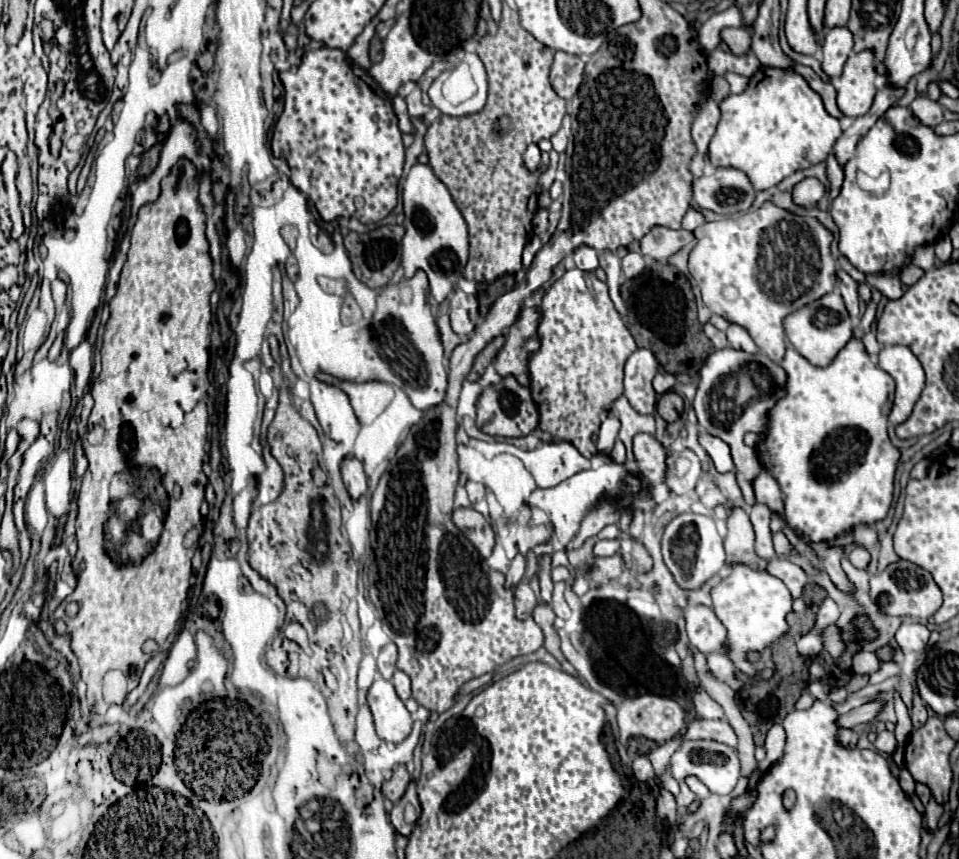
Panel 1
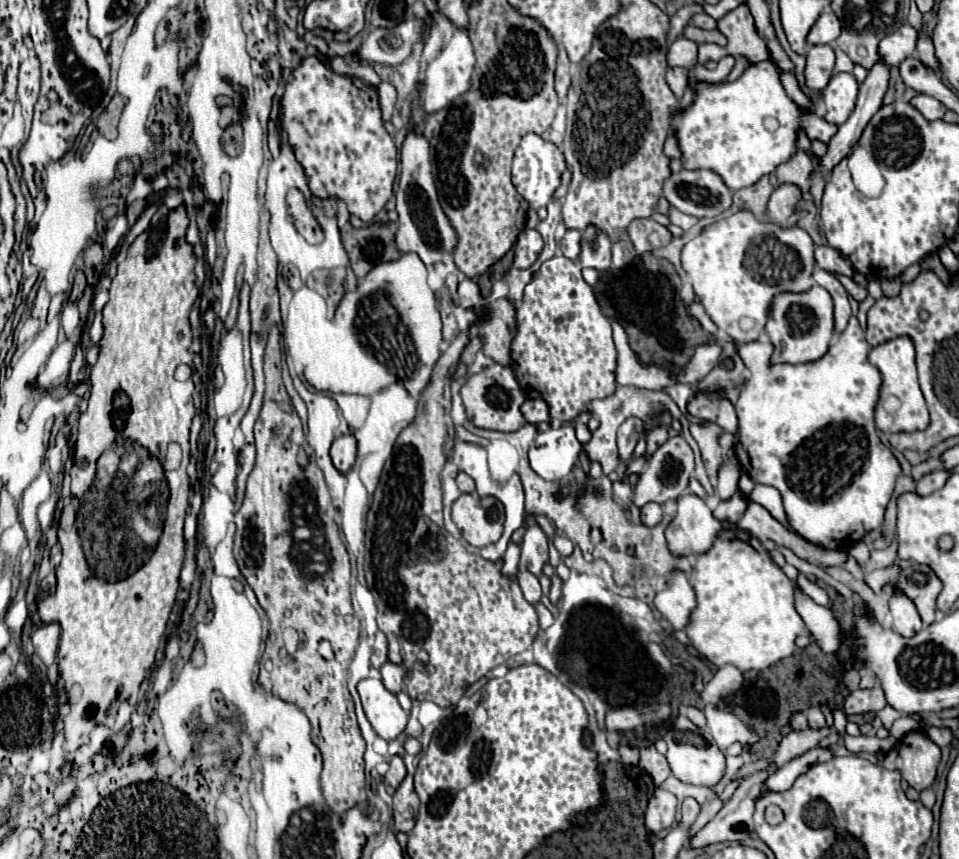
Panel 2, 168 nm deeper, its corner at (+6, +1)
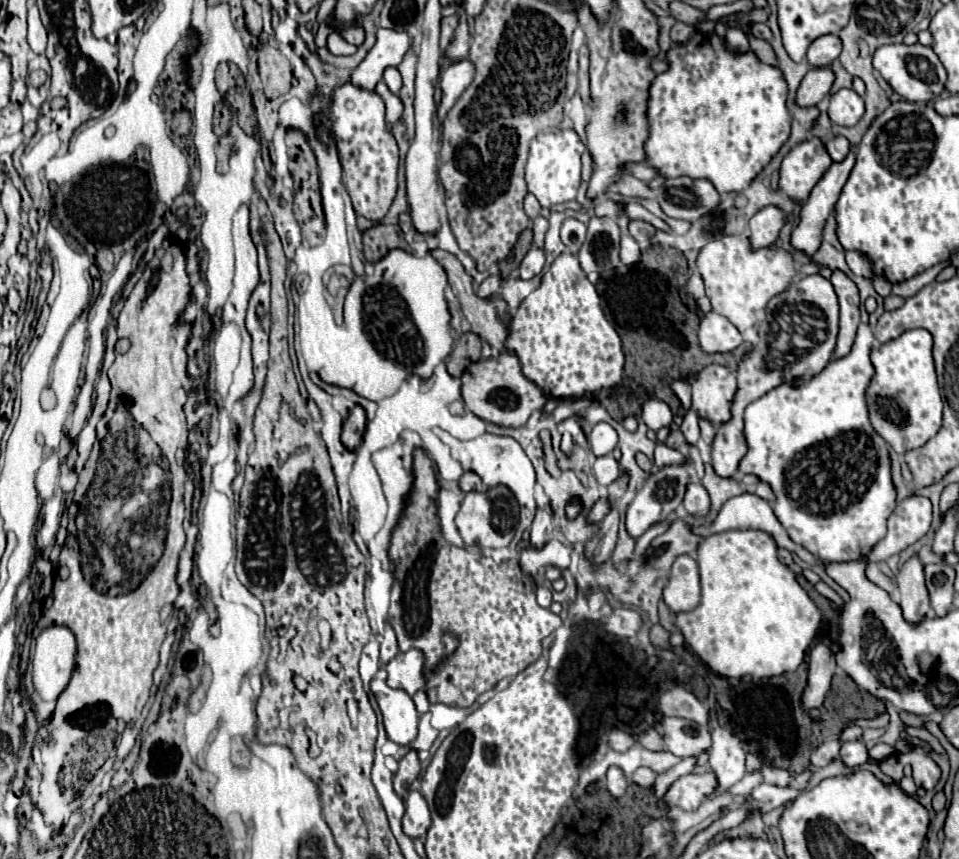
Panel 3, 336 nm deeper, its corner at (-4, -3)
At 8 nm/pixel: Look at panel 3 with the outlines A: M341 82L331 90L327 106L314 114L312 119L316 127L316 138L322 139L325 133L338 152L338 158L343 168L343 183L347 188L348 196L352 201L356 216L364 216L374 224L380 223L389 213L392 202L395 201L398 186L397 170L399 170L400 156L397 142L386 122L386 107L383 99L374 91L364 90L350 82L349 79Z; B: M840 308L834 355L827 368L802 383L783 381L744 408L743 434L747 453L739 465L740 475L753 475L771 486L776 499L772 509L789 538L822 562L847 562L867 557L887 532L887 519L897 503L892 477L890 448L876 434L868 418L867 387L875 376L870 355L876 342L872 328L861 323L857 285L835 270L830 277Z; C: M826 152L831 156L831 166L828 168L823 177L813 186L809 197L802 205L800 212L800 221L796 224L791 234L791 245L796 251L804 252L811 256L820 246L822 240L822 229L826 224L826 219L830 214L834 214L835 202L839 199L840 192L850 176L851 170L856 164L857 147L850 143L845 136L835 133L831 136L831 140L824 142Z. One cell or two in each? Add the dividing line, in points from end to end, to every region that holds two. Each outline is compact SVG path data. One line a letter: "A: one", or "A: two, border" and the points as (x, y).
A: one
B: two, border (860, 322), (848, 352), (845, 355), (833, 356)
C: two, border (851, 144), (848, 147), (848, 152), (841, 160), (832, 162)

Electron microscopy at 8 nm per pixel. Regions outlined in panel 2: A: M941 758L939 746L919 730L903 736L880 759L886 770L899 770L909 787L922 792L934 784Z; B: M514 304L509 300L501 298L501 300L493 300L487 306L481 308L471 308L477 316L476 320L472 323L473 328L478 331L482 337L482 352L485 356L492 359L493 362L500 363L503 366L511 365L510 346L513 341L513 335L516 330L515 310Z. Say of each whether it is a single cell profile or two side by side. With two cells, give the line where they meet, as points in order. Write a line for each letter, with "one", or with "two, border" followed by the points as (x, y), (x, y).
A: one
B: one

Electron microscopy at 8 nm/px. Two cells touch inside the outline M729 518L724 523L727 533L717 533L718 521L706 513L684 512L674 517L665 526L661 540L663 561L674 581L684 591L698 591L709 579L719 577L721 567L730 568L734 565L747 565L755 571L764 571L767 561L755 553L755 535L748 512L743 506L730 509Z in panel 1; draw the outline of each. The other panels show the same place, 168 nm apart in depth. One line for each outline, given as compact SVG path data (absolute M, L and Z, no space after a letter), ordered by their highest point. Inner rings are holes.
M743 506L730 509L729 518L724 523L727 526L727 533L722 533L724 538L724 551L726 553L726 567L730 568L734 565L747 565L750 569L755 571L764 571L767 567L767 561L758 557L755 553L755 535L748 512L744 510Z
M684 512L674 517L665 526L661 540L663 561L671 573L674 581L684 591L698 591L709 579L719 577L717 573L721 567L726 567L726 553L724 538L720 531L717 533L718 521L707 516L706 513Z

